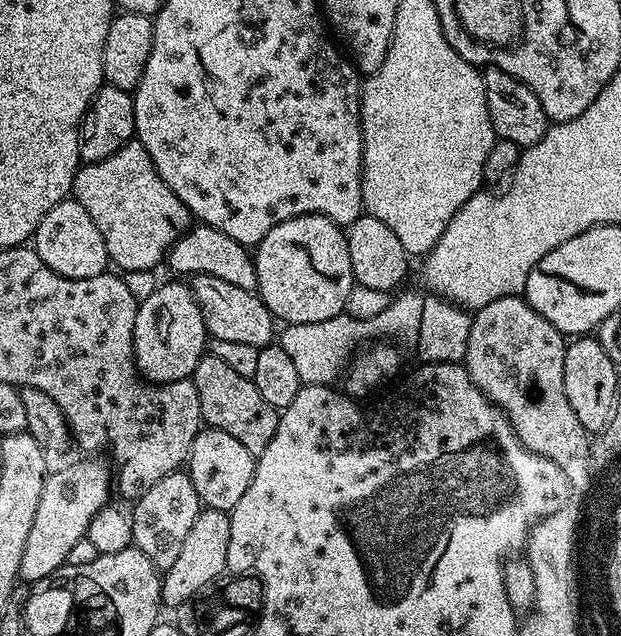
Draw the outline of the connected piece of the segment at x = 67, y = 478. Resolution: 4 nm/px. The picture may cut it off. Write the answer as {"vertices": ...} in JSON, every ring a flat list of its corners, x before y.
{"vertices":[[103,458,83,459,87,460,75,460,56,472,55,469,48,471,43,480,41,502,37,502,37,518,33,518,33,527,29,529,25,550,21,553,19,580,28,585,53,574,67,563,69,550,85,539,89,522,93,522,102,508,108,507,110,500,107,499,111,492,113,496,113,472,108,461]]}

